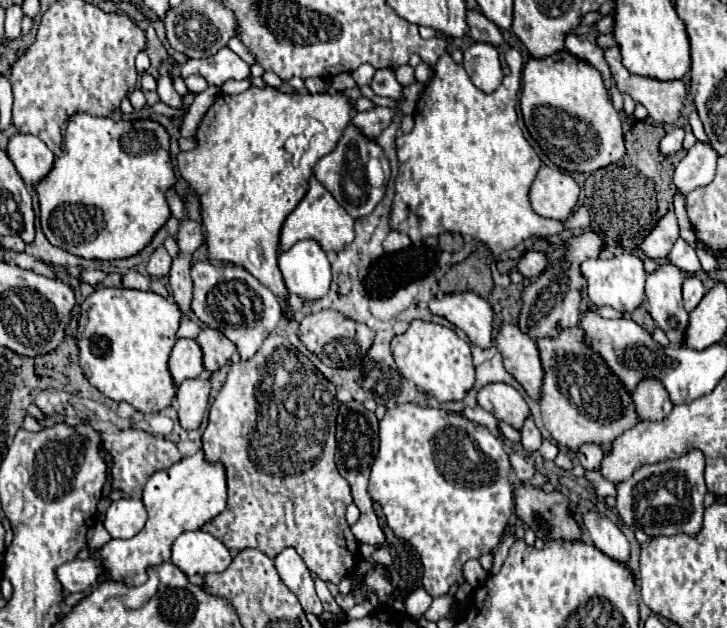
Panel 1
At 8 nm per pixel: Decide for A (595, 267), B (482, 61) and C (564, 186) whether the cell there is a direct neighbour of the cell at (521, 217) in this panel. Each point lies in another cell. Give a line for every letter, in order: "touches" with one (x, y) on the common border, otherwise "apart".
A: apart
B: touches (477, 87)
C: touches (531, 206)

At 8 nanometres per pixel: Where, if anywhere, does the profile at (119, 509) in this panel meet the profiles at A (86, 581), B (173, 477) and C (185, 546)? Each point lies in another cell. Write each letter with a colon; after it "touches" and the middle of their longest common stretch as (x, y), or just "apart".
A: apart
B: touches (141, 528)
C: apart

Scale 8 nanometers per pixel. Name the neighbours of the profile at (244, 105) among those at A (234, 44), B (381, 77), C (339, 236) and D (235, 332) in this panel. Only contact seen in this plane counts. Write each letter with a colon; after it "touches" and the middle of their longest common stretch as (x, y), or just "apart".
A: apart
B: apart
C: touches (289, 214)
D: touches (249, 273)

